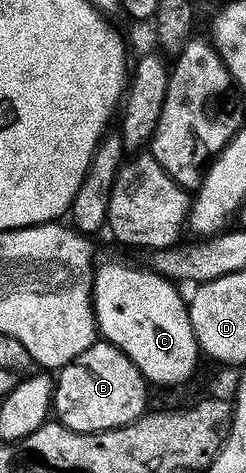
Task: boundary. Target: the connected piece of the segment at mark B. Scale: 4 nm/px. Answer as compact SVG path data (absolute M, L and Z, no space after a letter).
M98 338L92 346L88 346L88 350L84 350L84 354L57 369L52 412L57 423L73 432L123 428L125 424L139 420L147 411L146 388L148 381L140 374L136 362L132 362L132 358L128 358L128 354L115 344Z

